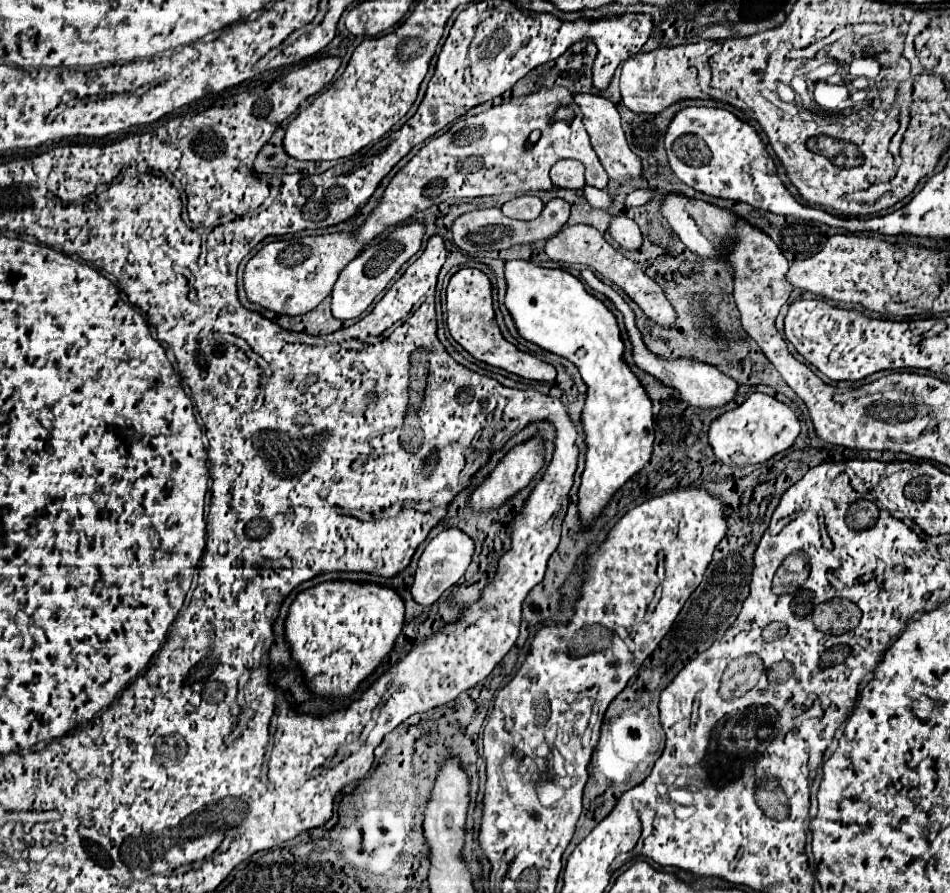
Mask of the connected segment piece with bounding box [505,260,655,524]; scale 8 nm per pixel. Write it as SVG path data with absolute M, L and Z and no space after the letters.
M507 260L505 280L505 308L519 336L573 362L587 384L587 400L581 416L587 436L587 460L579 488L579 516L589 524L599 516L615 490L649 462L655 440L651 400L623 362L623 340L613 312L589 294L579 278L561 268L551 270L527 260Z

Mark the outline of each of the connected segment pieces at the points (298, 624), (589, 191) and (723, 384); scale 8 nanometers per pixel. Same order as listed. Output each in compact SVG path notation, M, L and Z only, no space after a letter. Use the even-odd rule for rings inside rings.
M337 580L297 594L285 620L285 636L291 646L291 658L303 668L309 690L319 696L343 698L353 694L391 652L401 626L403 600L395 590ZM311 606L319 606L319 614L313 614L317 608Z
M585 186L583 188L583 194L585 194L585 198L587 198L587 202L591 202L593 206L597 206L597 208L607 208L607 206L611 206L611 196L609 194L605 194L603 190L599 190L599 188L593 188L593 186Z
M583 270L581 272L581 278L587 282L587 286L595 292L601 292L605 298L609 298L615 308L623 314L623 322L625 322L625 328L627 328L627 334L629 334L629 340L631 340L631 346L633 346L633 360L635 360L635 366L647 374L651 374L657 382L665 382L665 386L673 386L683 402L687 402L689 406L693 408L701 408L701 410L715 410L715 408L721 408L725 404L729 404L733 398L735 398L735 392L737 392L737 382L729 376L725 376L723 372L719 372L715 366L709 366L709 364L703 364L703 362L695 362L695 360L687 360L687 358L679 358L679 360L663 360L655 354L651 354L643 340L641 340L641 334L635 326L635 316L631 312L631 308L625 304L625 300L607 284L603 284L599 278L595 278L595 274L591 270Z

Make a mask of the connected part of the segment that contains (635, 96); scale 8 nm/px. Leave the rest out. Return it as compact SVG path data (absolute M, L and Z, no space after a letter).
M715 42L685 44L675 48L657 48L647 54L631 56L621 68L621 96L623 104L635 114L659 114L667 106L687 98L707 98L697 86L697 70L689 66L689 58L701 54L701 46L713 46Z

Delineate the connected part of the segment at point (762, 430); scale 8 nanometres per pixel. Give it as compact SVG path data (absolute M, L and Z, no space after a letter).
M755 392L739 408L723 414L711 424L709 444L723 464L735 466L739 462L739 466L751 466L765 462L775 454L791 448L799 432L801 432L799 418L787 404L775 400L773 396Z

